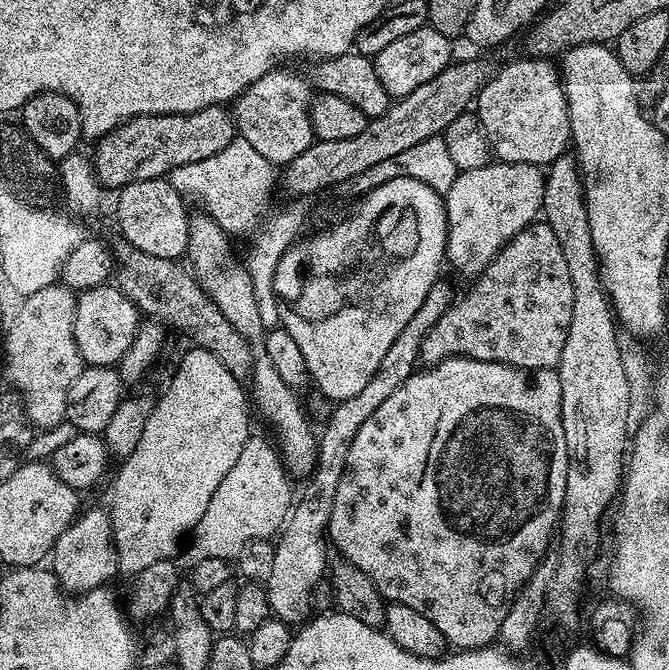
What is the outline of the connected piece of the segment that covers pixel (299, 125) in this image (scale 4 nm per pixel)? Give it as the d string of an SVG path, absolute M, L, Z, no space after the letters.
M277 66L271 72L262 74L258 82L236 97L230 108L239 139L250 142L250 146L254 146L262 158L277 166L288 165L291 160L298 158L298 154L302 154L302 150L314 143L310 111L313 89L305 77L304 81L298 73L283 72L282 69Z

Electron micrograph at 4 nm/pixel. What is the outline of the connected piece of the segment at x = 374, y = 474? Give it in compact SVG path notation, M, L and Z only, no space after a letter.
M450 356L422 370L416 370L409 380L382 406L363 422L350 445L344 472L334 494L334 510L330 510L328 538L333 549L348 560L384 595L385 601L410 606L422 618L430 618L456 650L489 647L499 637L512 599L550 551L554 533L561 522L566 494L566 430L562 430L562 382L556 368L512 368L489 360L471 360L468 356Z

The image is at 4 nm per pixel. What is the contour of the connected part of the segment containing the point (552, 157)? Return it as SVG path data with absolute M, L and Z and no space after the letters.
M523 58L508 64L500 73L493 75L474 101L474 111L488 138L491 155L497 161L526 162L550 166L559 156L569 151L572 127L568 117L568 102L564 93L564 82L557 65L548 58Z

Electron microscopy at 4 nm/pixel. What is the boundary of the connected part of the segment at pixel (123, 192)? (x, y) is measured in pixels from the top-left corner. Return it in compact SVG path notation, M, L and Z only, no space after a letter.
M171 179L143 180L127 184L125 188L119 189L117 196L120 197L116 200L116 220L120 223L123 239L129 240L135 248L146 254L154 254L154 258L180 260L187 253L190 212L184 209L185 197L181 196L178 190L174 190Z

